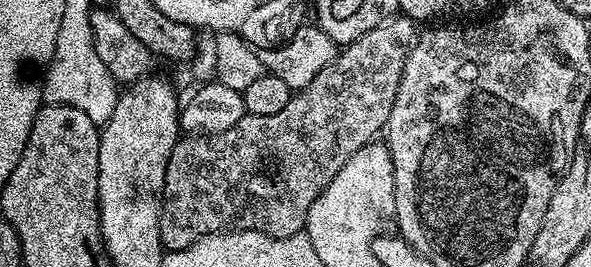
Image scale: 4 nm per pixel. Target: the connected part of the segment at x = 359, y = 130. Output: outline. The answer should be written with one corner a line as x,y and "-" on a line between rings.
407,16
387,18
385,22
378,24
378,28
370,28
370,32
366,32
366,36
358,36
358,40
347,43
337,53
336,59
326,68
322,68
318,72
318,76
314,76
314,80
310,80
310,84
306,88
293,93
290,104
286,104
286,108
282,108
282,112
274,112
274,116
245,114
242,120
238,120
238,124
226,128
226,132
221,134
181,137
177,141
176,147
170,152
166,180
164,181
164,207
160,209
160,243
164,245
165,251
181,250
194,244
200,238
205,238
208,234
226,234
237,230
253,230
259,234
268,234
272,238
289,238
301,233
304,230
304,222
308,218
310,204
320,195
320,191
330,184
330,180
334,180
334,176
342,168
342,164
346,164
346,160
350,160
350,156
354,156
354,152
358,152
358,148
373,141
379,135
376,133
379,130
381,133
387,127
390,108
394,106
394,96
398,92
398,84
402,80
402,68
406,64
406,56
417,37
418,26
413,19

